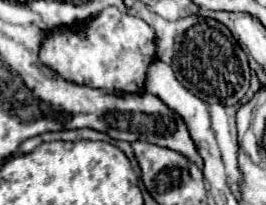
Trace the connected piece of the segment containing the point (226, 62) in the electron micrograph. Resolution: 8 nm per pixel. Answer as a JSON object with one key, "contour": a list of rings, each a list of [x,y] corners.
{"contour":[[[187,16],[177,20],[173,50],[175,54],[171,58],[171,68],[177,80],[203,102],[207,104],[221,102],[223,106],[233,106],[239,104],[245,92],[249,90],[247,56],[233,38],[233,34],[229,32],[229,28],[223,26],[221,22],[203,16]]]}

